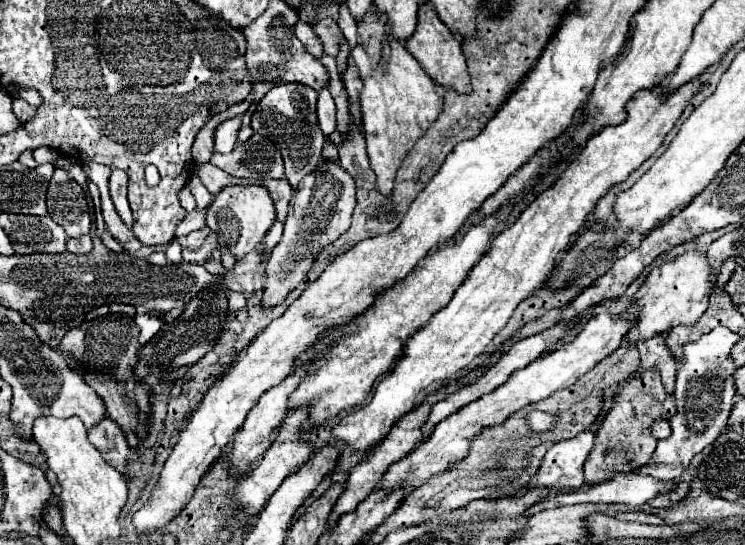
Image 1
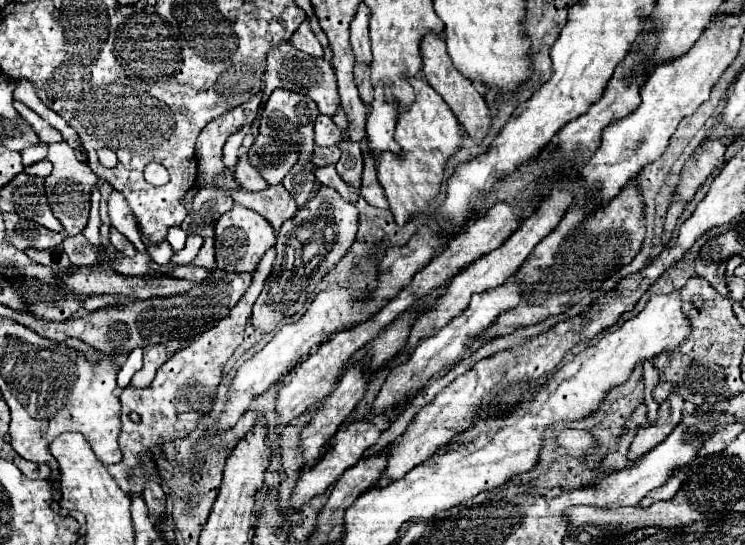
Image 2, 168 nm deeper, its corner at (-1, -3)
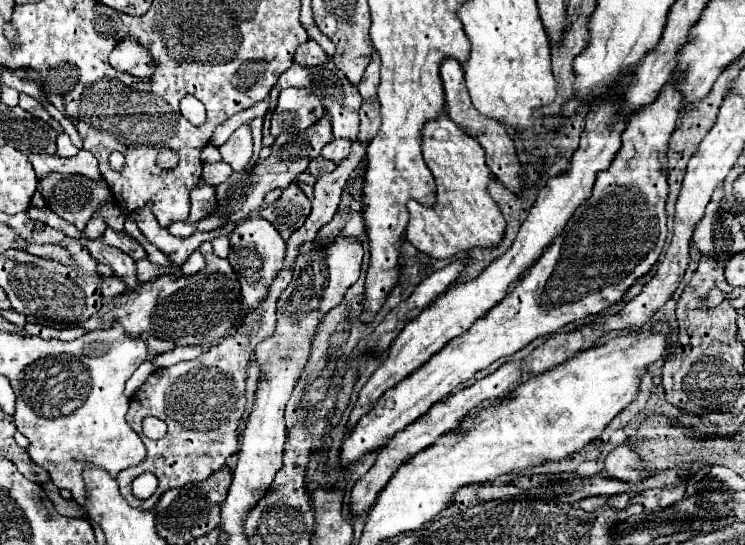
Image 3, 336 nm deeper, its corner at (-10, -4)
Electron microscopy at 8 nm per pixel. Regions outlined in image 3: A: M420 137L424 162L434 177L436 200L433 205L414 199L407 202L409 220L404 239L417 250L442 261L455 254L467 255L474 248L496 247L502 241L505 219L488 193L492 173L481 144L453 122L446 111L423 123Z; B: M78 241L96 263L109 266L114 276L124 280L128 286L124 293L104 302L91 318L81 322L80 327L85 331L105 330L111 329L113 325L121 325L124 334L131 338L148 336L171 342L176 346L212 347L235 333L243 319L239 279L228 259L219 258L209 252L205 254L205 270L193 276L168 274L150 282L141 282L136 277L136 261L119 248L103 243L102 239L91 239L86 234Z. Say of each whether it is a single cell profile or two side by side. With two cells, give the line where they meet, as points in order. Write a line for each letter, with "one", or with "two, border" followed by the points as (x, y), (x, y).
A: one
B: one

